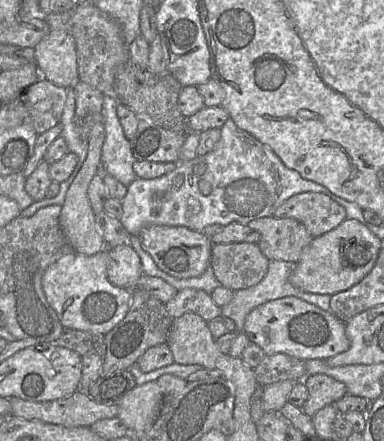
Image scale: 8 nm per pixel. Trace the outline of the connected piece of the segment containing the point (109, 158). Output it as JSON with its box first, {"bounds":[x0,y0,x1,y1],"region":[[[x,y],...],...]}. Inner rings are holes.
{"bounds":[101,96,368,294],"region":[[[105,96],[104,100],[103,100],[103,118],[104,118],[104,126],[105,126],[105,132],[106,132],[106,138],[102,147],[102,155],[101,155],[101,173],[102,176],[104,173],[108,173],[110,175],[112,175],[114,178],[116,178],[118,181],[120,181],[123,185],[125,185],[127,187],[127,193],[125,195],[125,197],[121,200],[122,201],[122,215],[120,217],[120,222],[124,225],[124,227],[126,228],[126,230],[130,233],[131,237],[130,237],[130,245],[133,248],[133,250],[139,255],[140,260],[141,260],[141,265],[142,265],[142,269],[144,274],[150,275],[150,276],[154,276],[154,277],[159,277],[161,279],[163,279],[165,282],[169,283],[171,286],[173,286],[174,288],[176,288],[178,291],[185,289],[185,288],[195,288],[195,289],[201,289],[206,291],[208,294],[211,294],[213,290],[215,290],[217,287],[222,286],[221,283],[219,282],[219,280],[216,278],[214,272],[213,272],[213,268],[211,266],[211,260],[210,260],[210,264],[207,267],[207,269],[204,271],[203,274],[201,274],[198,277],[193,277],[193,278],[187,278],[187,279],[179,279],[179,278],[175,278],[167,273],[165,273],[164,271],[162,271],[157,264],[154,262],[154,260],[152,259],[152,257],[150,256],[150,254],[148,252],[146,252],[141,244],[140,238],[139,238],[139,234],[140,232],[148,227],[148,226],[152,226],[152,225],[166,225],[166,226],[185,226],[188,227],[190,229],[193,229],[195,231],[202,231],[206,226],[208,225],[212,225],[212,224],[219,224],[221,226],[226,226],[230,223],[240,223],[240,224],[248,224],[250,221],[258,219],[258,218],[262,218],[262,217],[267,217],[267,216],[272,216],[274,211],[287,199],[289,199],[290,197],[299,194],[299,193],[303,193],[303,192],[317,192],[317,193],[323,193],[326,194],[327,196],[329,196],[332,200],[334,200],[335,202],[339,203],[340,205],[342,205],[345,210],[346,210],[346,217],[349,219],[356,219],[359,222],[363,223],[363,224],[368,224],[365,219],[364,219],[364,215],[363,215],[363,209],[354,202],[349,202],[335,194],[333,194],[329,189],[327,189],[325,186],[318,184],[316,182],[310,181],[310,180],[306,180],[304,178],[302,178],[300,176],[300,174],[293,170],[288,168],[287,166],[284,165],[284,163],[281,161],[281,159],[274,153],[274,151],[269,148],[267,145],[261,143],[259,140],[257,140],[255,137],[253,137],[252,135],[250,135],[249,133],[247,133],[246,131],[243,131],[242,129],[240,129],[235,123],[234,121],[229,117],[228,120],[225,122],[225,124],[220,128],[221,129],[221,139],[219,140],[219,142],[216,145],[216,148],[207,153],[204,156],[197,156],[195,159],[190,160],[190,161],[186,161],[186,162],[176,162],[177,167],[170,173],[163,175],[161,177],[158,178],[153,178],[153,179],[142,179],[142,178],[137,178],[134,170],[133,170],[133,163],[136,161],[133,153],[132,153],[132,148],[131,148],[131,141],[129,139],[127,139],[125,137],[125,134],[123,132],[123,128],[120,124],[118,115],[117,115],[117,107],[119,105],[119,101],[117,98],[112,98],[109,96]],[[178,175],[184,175],[184,183],[181,187],[175,187],[174,186],[174,179],[178,176]],[[201,180],[206,180],[211,184],[212,190],[210,192],[210,194],[208,195],[203,195],[200,190],[199,190],[199,182]]]}

